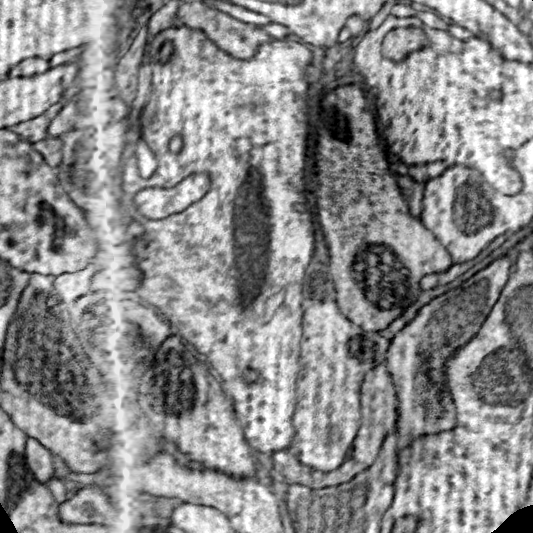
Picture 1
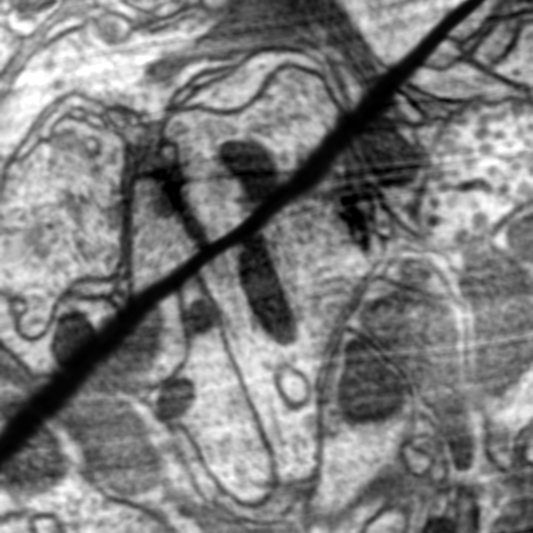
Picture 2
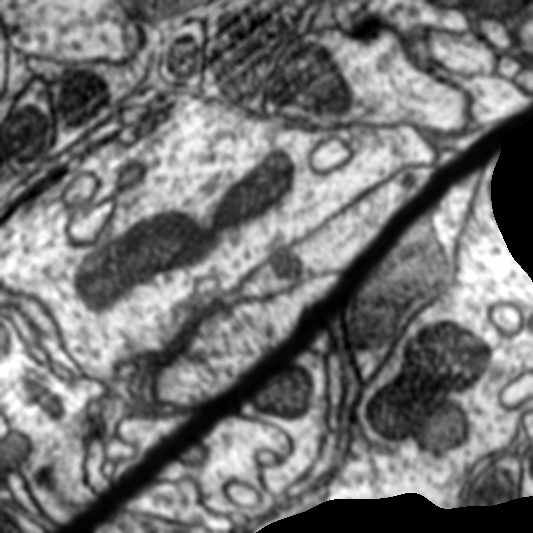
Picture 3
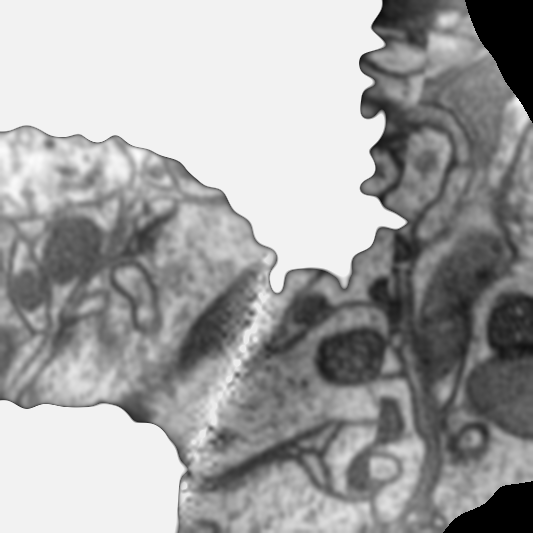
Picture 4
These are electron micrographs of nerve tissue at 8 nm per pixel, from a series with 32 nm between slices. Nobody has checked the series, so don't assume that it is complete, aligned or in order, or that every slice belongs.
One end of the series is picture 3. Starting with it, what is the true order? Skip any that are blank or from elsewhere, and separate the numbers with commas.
3, 2, 4, 1

